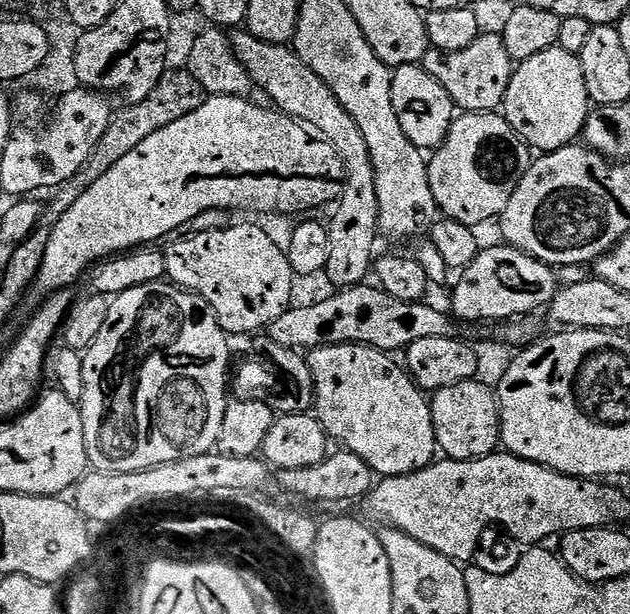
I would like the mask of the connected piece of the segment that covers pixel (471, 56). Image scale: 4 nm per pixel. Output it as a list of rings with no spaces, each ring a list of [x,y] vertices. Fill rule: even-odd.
[[[480,32],[469,47],[463,51],[442,53],[440,49],[428,48],[421,62],[423,69],[449,91],[449,99],[453,99],[456,110],[464,113],[490,113],[498,110],[505,99],[505,91],[509,87],[509,79],[513,72],[513,62],[509,51],[505,51],[505,43],[498,32]]]

